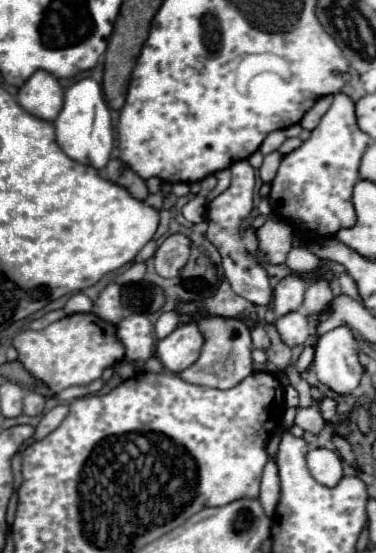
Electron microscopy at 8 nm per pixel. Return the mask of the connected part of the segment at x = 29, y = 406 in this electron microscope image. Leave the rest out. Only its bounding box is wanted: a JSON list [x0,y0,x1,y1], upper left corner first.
[23,393,45,415]

